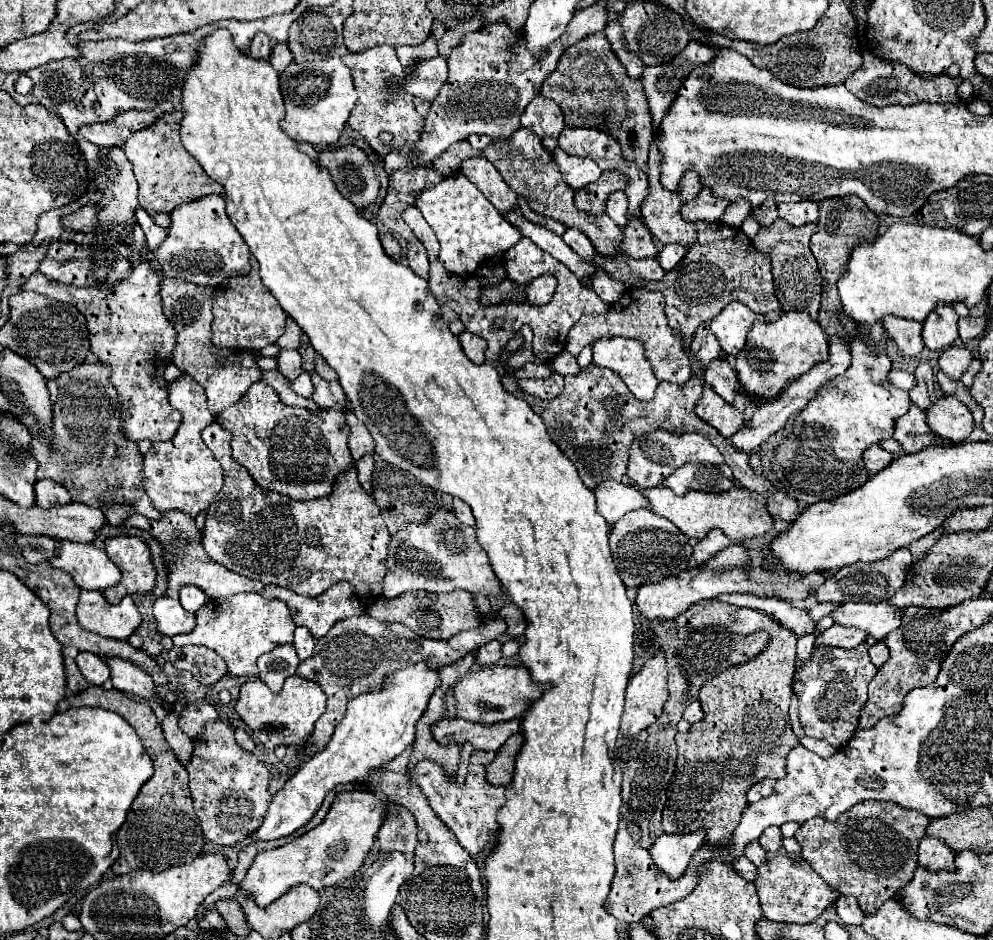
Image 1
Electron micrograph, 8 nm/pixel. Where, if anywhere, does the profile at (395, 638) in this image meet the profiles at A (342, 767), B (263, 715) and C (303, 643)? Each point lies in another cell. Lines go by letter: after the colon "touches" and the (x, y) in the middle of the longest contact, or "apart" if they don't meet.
A: touches (358, 695)
B: touches (320, 716)
C: touches (313, 652)

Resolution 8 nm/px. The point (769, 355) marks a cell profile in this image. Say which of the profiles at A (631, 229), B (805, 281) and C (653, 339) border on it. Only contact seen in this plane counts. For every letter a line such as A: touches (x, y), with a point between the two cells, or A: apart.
A: apart
B: touches (800, 311)
C: apart

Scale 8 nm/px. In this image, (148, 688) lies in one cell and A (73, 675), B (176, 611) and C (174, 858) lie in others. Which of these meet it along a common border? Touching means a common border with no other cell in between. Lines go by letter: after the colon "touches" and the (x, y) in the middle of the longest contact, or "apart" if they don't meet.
A: apart
B: apart
C: touches (119, 690)

